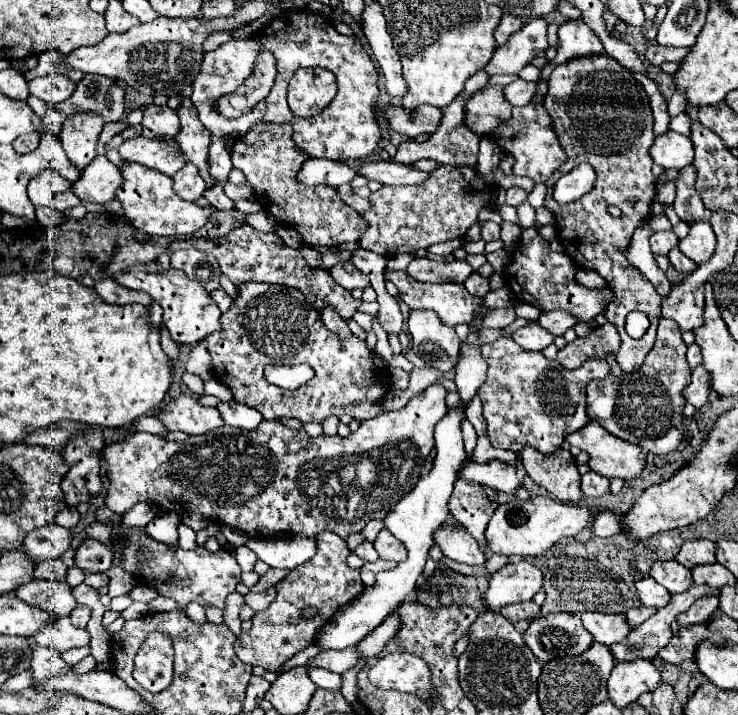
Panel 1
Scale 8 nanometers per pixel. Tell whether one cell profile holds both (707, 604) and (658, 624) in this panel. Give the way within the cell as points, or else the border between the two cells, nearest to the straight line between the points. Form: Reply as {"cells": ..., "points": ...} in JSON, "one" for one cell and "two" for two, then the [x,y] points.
{"cells":"two","points":[[673,635],[671,631],[673,621],[682,612],[686,612],[698,598],[702,596],[719,596]]}

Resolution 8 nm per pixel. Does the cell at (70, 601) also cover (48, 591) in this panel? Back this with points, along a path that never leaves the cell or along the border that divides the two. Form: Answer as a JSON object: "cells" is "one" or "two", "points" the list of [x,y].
{"cells":"one","points":[[59,593]]}

